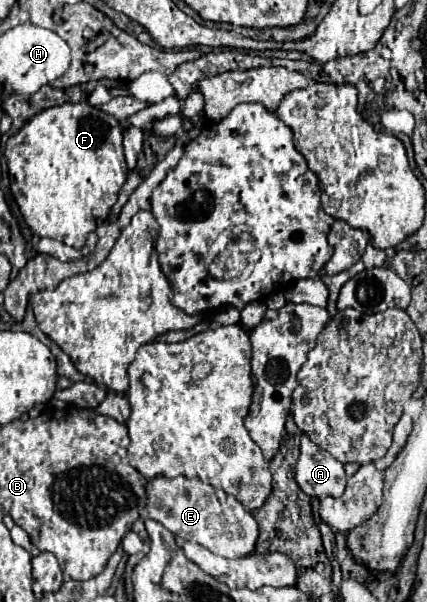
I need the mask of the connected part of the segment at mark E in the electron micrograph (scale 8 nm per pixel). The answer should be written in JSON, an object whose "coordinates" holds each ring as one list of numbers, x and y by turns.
{"coordinates":[[156,476,148,484,148,516,164,524,172,534,190,538,224,558,244,558,254,554,260,526,250,512,234,498,200,478]]}

